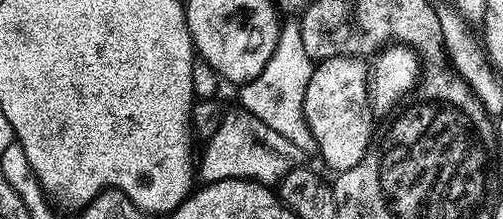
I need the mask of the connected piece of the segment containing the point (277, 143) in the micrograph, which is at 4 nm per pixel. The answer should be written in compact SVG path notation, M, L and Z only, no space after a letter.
M241 109L235 111L229 110L224 121L220 125L220 129L216 131L210 140L205 144L205 151L200 155L198 163L198 173L203 182L219 183L221 180L228 179L253 179L255 182L274 185L281 182L282 178L296 167L303 166L306 156L303 151L292 141L285 140L280 133L265 125L258 117Z

